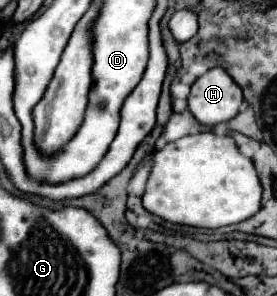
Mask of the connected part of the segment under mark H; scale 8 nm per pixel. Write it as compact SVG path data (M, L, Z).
M221 67L209 69L191 85L189 111L203 125L213 127L231 121L239 113L241 103L239 85Z

